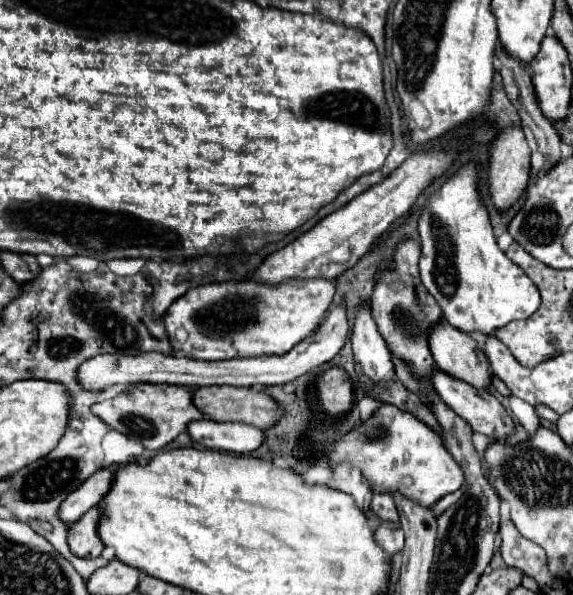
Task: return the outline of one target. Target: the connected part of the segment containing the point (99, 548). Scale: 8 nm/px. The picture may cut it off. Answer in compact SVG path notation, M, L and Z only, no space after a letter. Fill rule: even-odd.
M99 508L85 512L71 528L69 528L69 550L79 558L97 558L103 552L103 542L97 536L97 520Z

